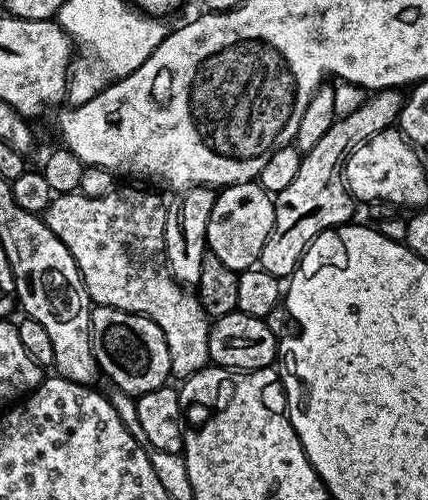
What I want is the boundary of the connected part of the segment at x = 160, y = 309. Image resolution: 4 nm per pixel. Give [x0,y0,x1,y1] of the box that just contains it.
[45,187,212,379]

